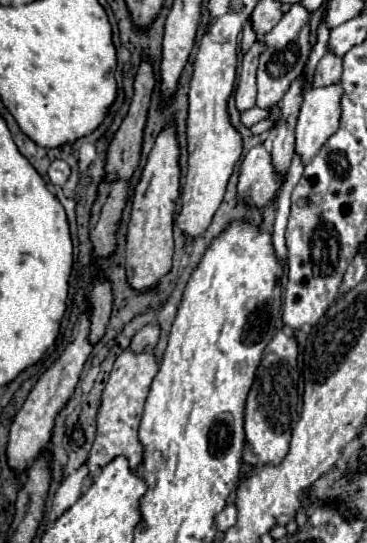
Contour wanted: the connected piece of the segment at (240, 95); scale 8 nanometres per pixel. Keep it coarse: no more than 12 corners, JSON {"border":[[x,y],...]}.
{"border":[[254,42],[242,60],[234,94],[240,112],[256,104],[256,64],[264,50]]}

